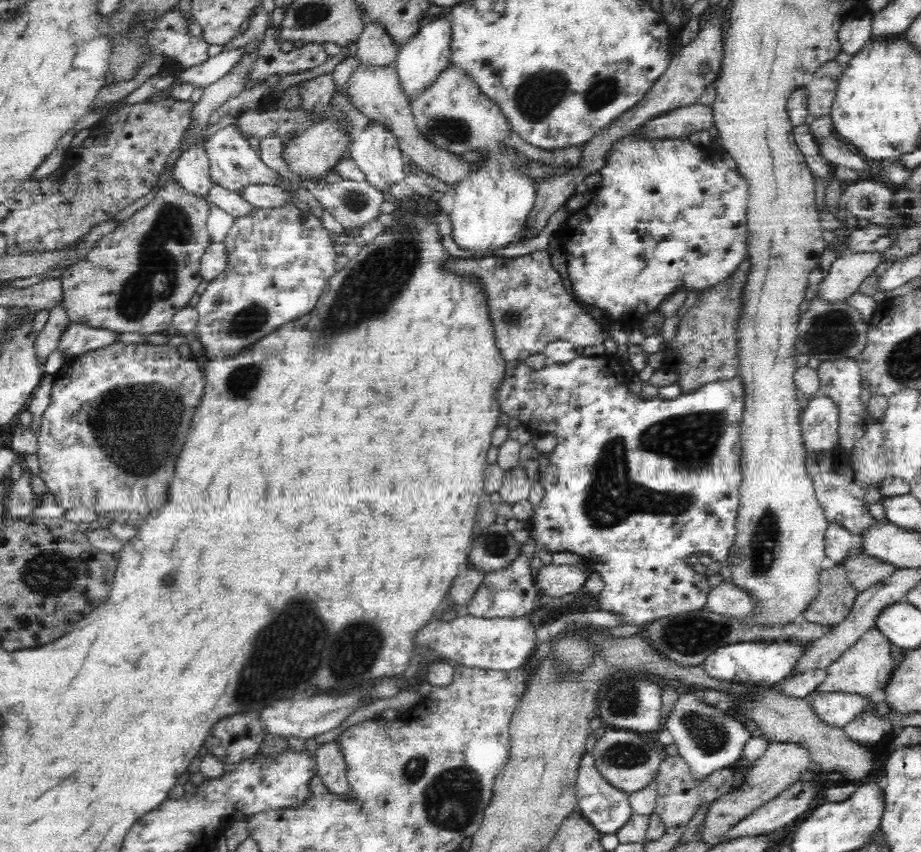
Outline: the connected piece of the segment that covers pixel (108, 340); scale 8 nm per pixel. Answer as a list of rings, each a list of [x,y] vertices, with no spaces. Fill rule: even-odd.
[[[70,323],[60,339],[61,350],[68,358],[76,357],[100,347],[114,346],[120,343],[120,334],[105,329],[94,329],[80,323]]]

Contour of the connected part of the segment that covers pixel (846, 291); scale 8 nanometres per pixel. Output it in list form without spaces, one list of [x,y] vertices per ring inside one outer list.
[[[850,252],[837,258],[813,295],[829,303],[846,302],[848,297],[859,292],[862,282],[875,272],[884,257],[878,252]]]

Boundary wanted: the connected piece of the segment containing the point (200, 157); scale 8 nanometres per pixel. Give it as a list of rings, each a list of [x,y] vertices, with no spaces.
[[[190,147],[182,152],[171,168],[171,176],[187,194],[207,200],[213,182],[205,147]]]

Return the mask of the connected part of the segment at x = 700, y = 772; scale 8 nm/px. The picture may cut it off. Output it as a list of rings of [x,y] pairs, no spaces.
[[[682,694],[666,722],[666,728],[674,737],[674,744],[680,751],[679,756],[687,762],[689,772],[695,778],[705,778],[714,770],[731,766],[744,756],[743,748],[751,738],[752,727],[729,711],[722,712],[719,708],[707,706],[705,702],[697,702],[692,694]]]

